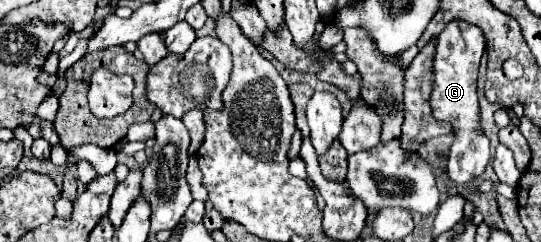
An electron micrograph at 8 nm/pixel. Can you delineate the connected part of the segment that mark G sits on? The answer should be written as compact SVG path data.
M450 22L438 36L436 58L434 58L434 90L430 98L432 116L436 120L448 120L454 126L454 144L448 158L448 176L456 184L468 186L478 178L490 158L490 140L480 130L480 110L476 96L478 66L484 54L484 34L480 28L468 22Z

